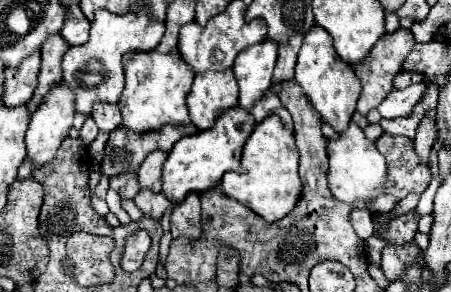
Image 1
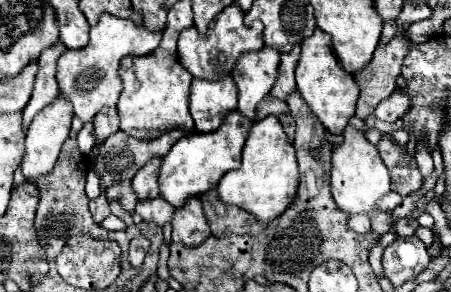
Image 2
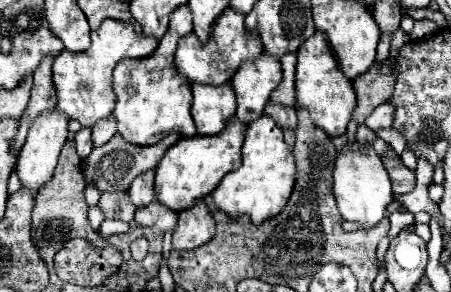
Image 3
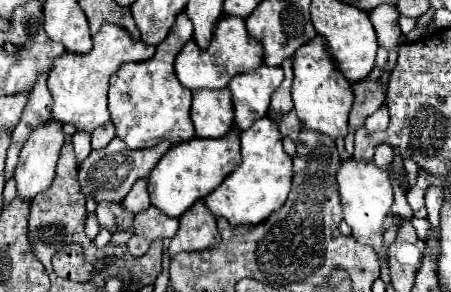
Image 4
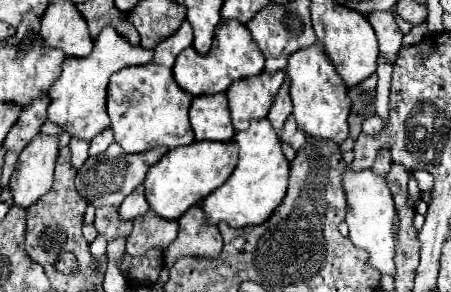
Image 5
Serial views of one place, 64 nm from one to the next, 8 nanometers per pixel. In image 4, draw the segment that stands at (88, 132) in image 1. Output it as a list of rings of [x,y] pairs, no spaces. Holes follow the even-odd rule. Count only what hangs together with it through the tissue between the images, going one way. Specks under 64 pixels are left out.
[[[76,132],[72,136],[72,144],[74,144],[74,150],[76,150],[76,158],[78,158],[78,164],[90,154],[90,134],[88,132]]]

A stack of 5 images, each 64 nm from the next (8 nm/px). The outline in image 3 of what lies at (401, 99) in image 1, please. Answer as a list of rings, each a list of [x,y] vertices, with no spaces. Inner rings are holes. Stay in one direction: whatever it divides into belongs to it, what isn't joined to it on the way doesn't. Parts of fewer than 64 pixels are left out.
[[[384,102],[380,104],[366,120],[366,126],[372,128],[372,130],[378,130],[378,128],[390,128],[392,126],[392,118],[394,118],[394,106],[390,102]]]

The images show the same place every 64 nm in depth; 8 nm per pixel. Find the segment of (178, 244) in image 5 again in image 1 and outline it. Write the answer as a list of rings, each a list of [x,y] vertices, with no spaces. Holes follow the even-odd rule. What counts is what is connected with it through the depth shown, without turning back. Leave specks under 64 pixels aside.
[[[190,192],[184,198],[184,202],[180,202],[172,210],[170,232],[172,232],[174,238],[186,236],[192,240],[196,240],[202,235],[201,200],[196,192]]]

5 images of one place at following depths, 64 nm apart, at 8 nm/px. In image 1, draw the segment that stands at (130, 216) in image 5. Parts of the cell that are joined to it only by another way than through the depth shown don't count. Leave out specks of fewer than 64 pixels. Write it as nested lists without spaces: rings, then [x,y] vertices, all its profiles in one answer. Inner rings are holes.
[[[150,152],[144,160],[144,164],[138,170],[140,188],[152,188],[152,192],[162,190],[162,166],[166,160],[166,152]]]

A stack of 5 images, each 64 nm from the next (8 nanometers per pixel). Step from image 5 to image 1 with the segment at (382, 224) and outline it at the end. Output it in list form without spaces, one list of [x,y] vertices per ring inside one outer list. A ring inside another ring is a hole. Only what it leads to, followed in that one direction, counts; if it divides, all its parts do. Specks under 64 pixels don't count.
[[[350,122],[348,130],[342,132],[336,140],[328,140],[328,158],[330,158],[330,168],[328,168],[328,188],[332,194],[346,202],[354,204],[356,200],[366,202],[372,192],[380,190],[384,186],[384,176],[386,176],[386,160],[384,156],[376,150],[374,142],[370,142],[364,132],[358,128],[356,122]]]

